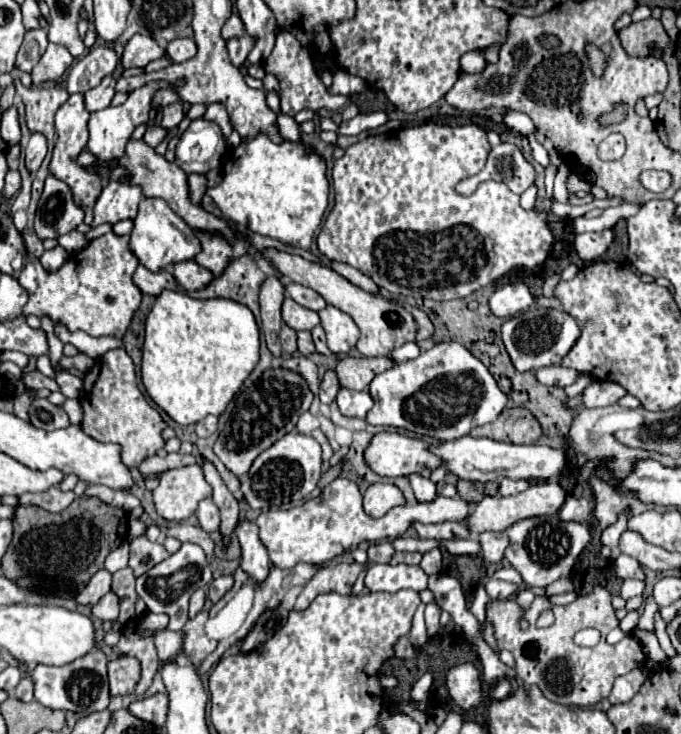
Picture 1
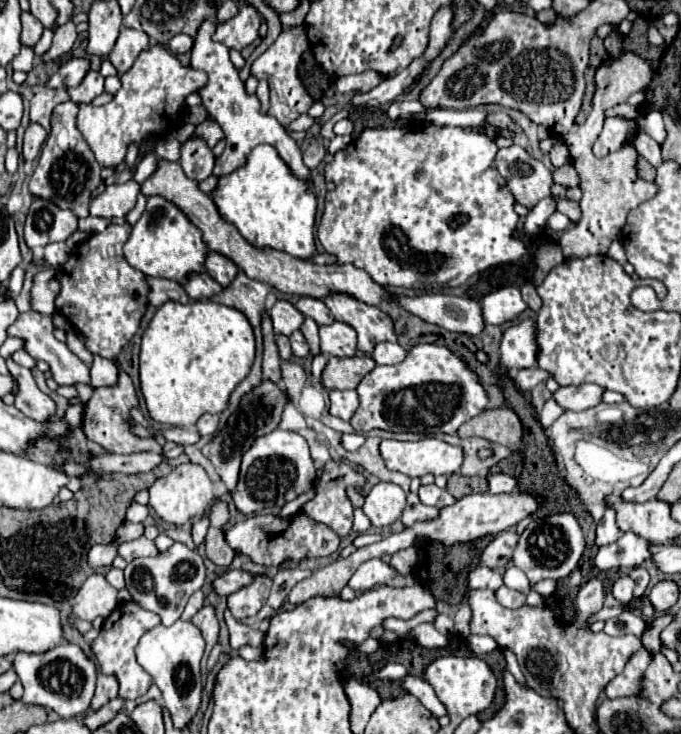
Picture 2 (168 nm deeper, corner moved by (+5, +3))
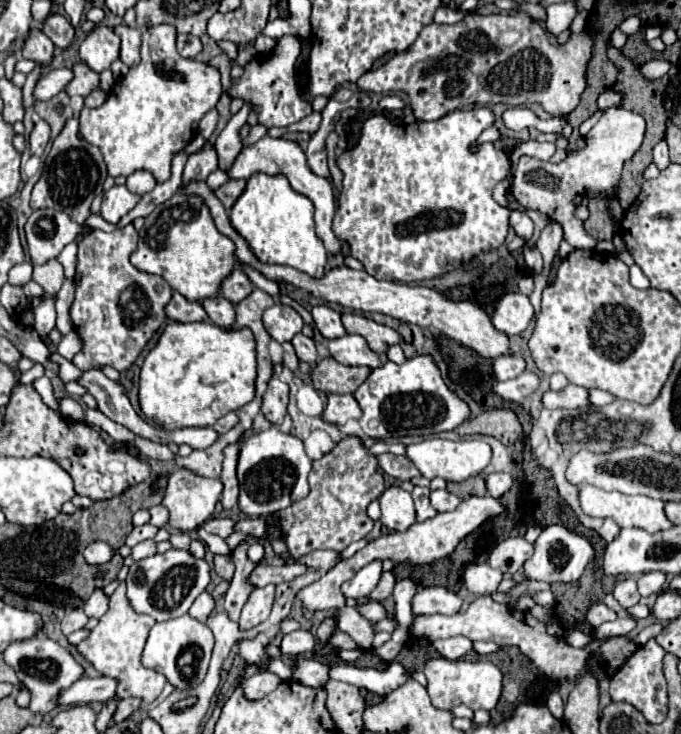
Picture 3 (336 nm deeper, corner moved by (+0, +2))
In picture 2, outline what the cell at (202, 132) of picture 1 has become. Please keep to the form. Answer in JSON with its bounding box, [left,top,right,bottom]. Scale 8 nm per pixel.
[179,137,215,181]

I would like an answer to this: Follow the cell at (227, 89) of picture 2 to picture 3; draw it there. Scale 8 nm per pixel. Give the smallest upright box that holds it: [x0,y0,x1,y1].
[226,124,340,252]

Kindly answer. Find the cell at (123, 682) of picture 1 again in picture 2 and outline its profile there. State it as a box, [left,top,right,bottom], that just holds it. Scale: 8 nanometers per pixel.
[91,673,119,711]

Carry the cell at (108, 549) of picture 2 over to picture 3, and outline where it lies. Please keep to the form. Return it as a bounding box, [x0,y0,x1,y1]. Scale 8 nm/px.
[84,542,131,566]

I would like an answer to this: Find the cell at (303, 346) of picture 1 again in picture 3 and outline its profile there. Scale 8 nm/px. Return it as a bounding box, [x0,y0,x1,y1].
[292,334,318,366]

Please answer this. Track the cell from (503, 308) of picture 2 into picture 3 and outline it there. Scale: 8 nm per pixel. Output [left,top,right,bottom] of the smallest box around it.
[490,292,534,336]

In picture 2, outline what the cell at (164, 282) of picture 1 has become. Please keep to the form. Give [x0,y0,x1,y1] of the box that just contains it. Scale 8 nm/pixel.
[147,277,189,307]

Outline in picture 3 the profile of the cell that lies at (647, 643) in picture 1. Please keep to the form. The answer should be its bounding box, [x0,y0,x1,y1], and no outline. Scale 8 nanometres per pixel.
[594,616,636,640]

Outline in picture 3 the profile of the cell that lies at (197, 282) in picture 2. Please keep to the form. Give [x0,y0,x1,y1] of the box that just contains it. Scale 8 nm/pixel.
[202,294,234,328]

